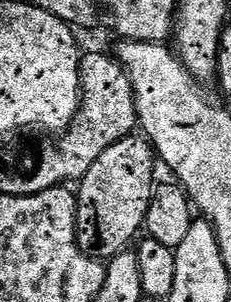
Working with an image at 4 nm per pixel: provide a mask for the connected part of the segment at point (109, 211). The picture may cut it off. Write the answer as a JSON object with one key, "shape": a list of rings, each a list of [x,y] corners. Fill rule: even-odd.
{"shape":[[[135,133],[104,149],[96,165],[88,169],[76,187],[76,241],[85,255],[109,261],[139,238],[146,222],[148,201],[156,186],[154,163],[156,152],[150,140]]]}

